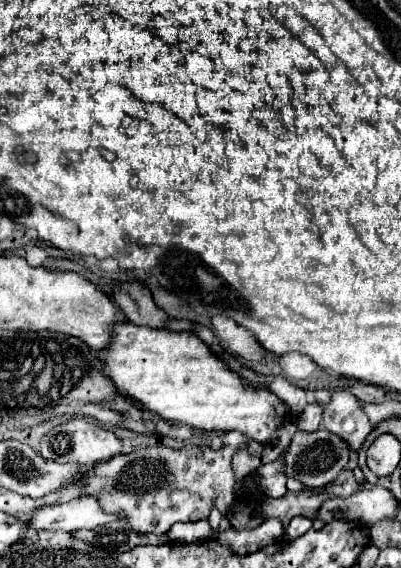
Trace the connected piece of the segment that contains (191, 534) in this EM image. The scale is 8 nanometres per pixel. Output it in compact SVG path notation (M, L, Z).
M202 520L198 524L174 524L166 536L170 542L204 542L210 538L210 534L212 528L208 520Z

